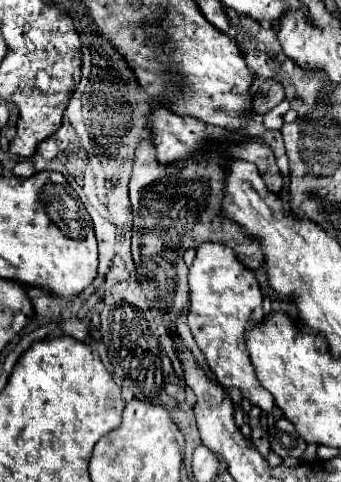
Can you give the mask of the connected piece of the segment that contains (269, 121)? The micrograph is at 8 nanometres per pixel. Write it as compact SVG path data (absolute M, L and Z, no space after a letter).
M282 101L280 105L276 105L272 111L268 111L266 115L264 115L264 127L268 127L268 129L280 129L282 127L282 117L284 117L284 113L290 109L290 105L286 103L286 101Z

